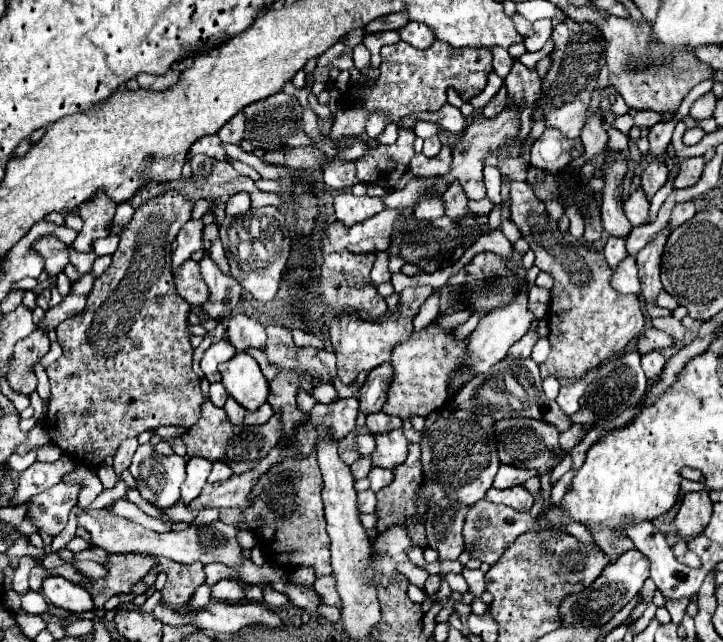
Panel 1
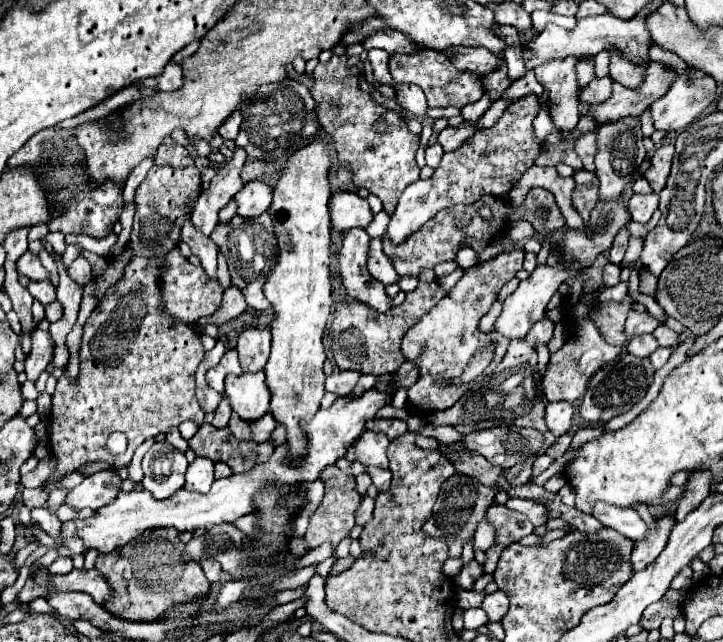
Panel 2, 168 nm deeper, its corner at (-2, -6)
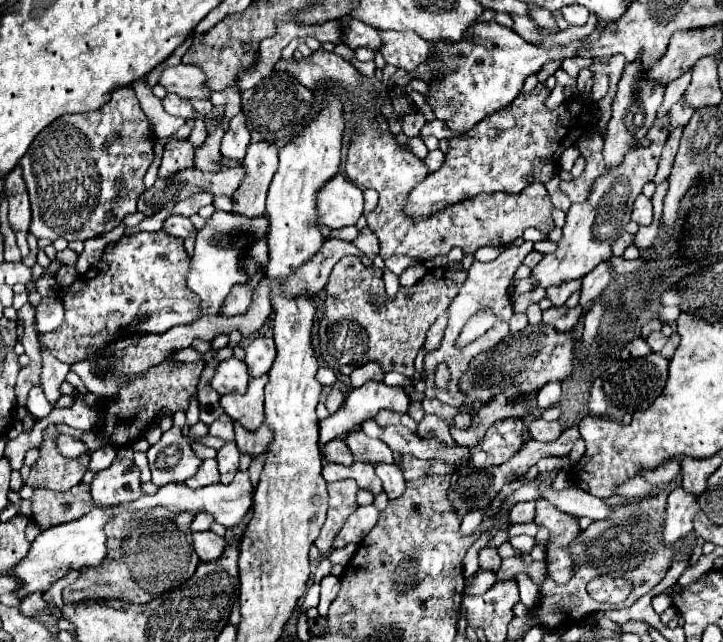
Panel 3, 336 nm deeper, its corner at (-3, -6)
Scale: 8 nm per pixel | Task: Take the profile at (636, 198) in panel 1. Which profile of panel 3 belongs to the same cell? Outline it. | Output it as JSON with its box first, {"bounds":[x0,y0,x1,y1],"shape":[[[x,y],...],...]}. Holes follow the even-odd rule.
{"bounds":[631,194,653,226],"shape":[[[639,194],[639,196],[635,198],[635,204],[633,204],[631,220],[635,220],[635,222],[641,224],[641,226],[649,226],[649,224],[651,224],[651,218],[653,218],[653,206],[651,206],[651,200],[645,198],[643,194]]]}

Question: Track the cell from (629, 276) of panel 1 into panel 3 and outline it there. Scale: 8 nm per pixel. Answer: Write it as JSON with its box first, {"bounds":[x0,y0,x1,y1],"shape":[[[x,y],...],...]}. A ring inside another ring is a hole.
{"bounds":[579,262,611,308],"shape":[[[601,262],[595,270],[591,270],[585,278],[583,278],[583,288],[581,288],[581,300],[579,304],[583,308],[587,308],[595,298],[599,298],[603,294],[603,290],[609,286],[611,282],[611,266],[609,262]]]}

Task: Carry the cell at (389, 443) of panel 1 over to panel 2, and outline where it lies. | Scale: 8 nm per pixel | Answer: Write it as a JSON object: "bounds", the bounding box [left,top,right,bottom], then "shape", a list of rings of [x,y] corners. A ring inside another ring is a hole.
{"bounds":[354,430,390,468],"shape":[[[366,430],[354,442],[356,460],[362,462],[364,466],[388,468],[388,458],[386,458],[388,444],[390,444],[390,440],[382,432],[370,432],[370,430]]]}

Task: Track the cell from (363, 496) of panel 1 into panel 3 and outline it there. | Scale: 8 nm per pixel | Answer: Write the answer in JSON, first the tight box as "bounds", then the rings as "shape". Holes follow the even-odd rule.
{"bounds":[333,504,379,550],"shape":[[[369,504],[369,506],[359,506],[345,522],[345,526],[341,528],[341,532],[337,534],[335,542],[333,542],[333,550],[343,548],[349,542],[359,544],[363,540],[363,536],[373,528],[373,524],[377,524],[379,518],[379,510]]]}

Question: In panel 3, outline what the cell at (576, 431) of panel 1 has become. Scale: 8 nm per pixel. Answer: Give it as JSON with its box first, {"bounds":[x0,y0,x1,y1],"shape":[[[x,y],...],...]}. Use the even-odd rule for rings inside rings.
{"bounds":[449,428,579,520],"shape":[[[567,428],[555,442],[547,444],[547,442],[537,442],[537,440],[527,440],[523,444],[523,448],[511,458],[507,460],[505,464],[501,466],[491,466],[491,468],[473,468],[473,466],[465,466],[461,470],[457,470],[453,476],[451,476],[451,486],[449,486],[449,502],[453,506],[453,510],[457,512],[457,518],[463,520],[463,516],[467,512],[473,512],[473,510],[485,510],[489,506],[489,502],[495,498],[495,494],[505,486],[509,484],[513,478],[519,478],[523,476],[533,464],[537,464],[541,458],[545,456],[567,456],[573,448],[573,442],[579,438],[579,430],[577,428]]]}

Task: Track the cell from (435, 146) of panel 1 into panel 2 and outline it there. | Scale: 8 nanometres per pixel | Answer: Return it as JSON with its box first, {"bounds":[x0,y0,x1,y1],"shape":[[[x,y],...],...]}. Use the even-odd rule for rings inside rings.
{"bounds":[426,142,444,168],"shape":[[[436,142],[436,144],[432,144],[432,146],[428,146],[426,148],[426,164],[430,166],[430,168],[438,168],[438,164],[440,164],[440,160],[442,160],[442,154],[444,154],[444,150],[442,150],[442,146]]]}

